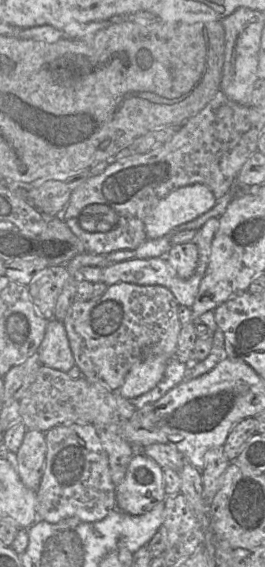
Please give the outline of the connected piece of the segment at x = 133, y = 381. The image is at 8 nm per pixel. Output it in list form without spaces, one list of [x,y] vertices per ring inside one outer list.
[[[158,355],[134,365],[117,392],[126,399],[134,399],[153,389],[162,379],[169,357]]]

